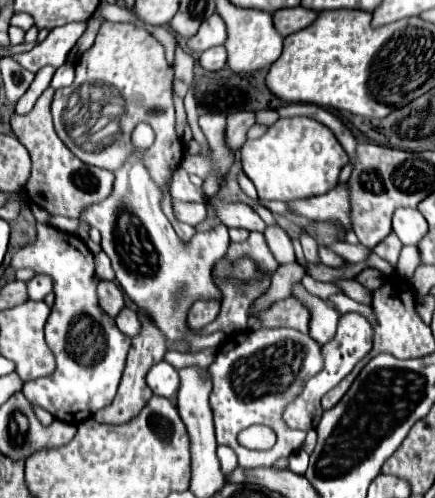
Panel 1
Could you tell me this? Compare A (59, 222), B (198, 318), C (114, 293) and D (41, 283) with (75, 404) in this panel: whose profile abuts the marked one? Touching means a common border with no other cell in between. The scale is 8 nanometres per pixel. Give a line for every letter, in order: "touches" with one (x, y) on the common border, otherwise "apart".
A: touches (61, 230)
B: apart
C: touches (99, 304)
D: touches (48, 276)

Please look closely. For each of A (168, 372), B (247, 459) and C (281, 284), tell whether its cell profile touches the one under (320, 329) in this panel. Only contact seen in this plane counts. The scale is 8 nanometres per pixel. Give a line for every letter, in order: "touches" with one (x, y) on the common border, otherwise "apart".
A: apart
B: touches (314, 340)
C: touches (293, 284)

